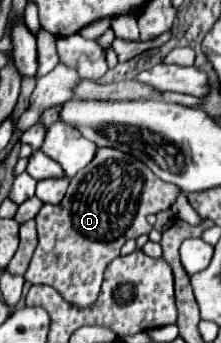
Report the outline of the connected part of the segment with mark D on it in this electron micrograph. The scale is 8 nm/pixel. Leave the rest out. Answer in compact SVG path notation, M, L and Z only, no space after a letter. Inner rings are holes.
M110 147L98 149L96 157L80 173L76 173L76 177L70 179L66 197L58 205L46 203L38 211L36 215L38 247L32 255L32 261L28 265L24 279L32 285L44 283L54 287L68 303L74 303L78 307L92 305L100 293L102 273L110 265L110 261L114 261L120 255L122 245L128 239L136 239L148 233L152 227L148 225L146 217L170 209L178 195L180 195L180 189L176 185L160 181L142 161L136 161L136 157L120 153Z

